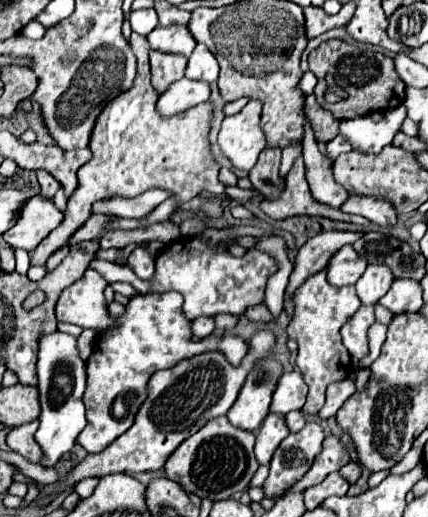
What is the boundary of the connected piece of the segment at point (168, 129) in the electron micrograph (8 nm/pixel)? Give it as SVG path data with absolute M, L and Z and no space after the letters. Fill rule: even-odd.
M132 33L130 45L138 57L136 83L132 85L132 89L112 99L112 103L108 103L100 113L90 143L90 151L94 153L94 159L84 167L80 167L78 187L68 197L64 223L60 223L60 227L56 227L56 231L52 231L52 235L48 235L48 239L44 239L44 243L40 243L36 251L32 251L32 265L44 265L56 249L66 245L68 235L72 235L72 231L76 231L76 227L80 227L80 223L84 223L90 217L92 203L96 199L104 199L106 195L118 193L122 197L134 199L148 189L160 187L166 189L170 197L182 205L190 201L194 195L198 195L202 189L214 195L220 195L226 189L218 181L220 165L212 159L206 141L212 105L206 101L172 119L160 117L154 109L158 95L150 87L148 41L146 37Z

